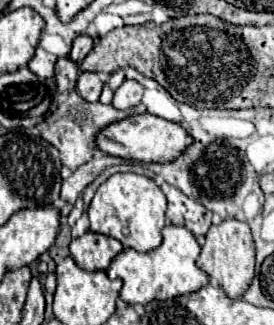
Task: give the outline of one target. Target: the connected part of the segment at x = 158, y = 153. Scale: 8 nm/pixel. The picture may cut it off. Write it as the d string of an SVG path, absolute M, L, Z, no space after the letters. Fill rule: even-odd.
M148 112L134 114L134 116L128 116L124 120L112 122L96 134L98 150L102 150L110 156L118 156L124 160L140 160L140 162L174 160L190 142L192 142L192 138L178 124L164 120L164 118L158 118L158 116L152 116Z

